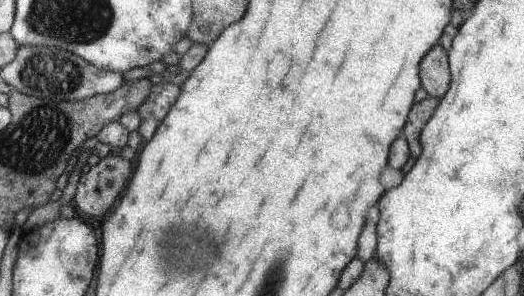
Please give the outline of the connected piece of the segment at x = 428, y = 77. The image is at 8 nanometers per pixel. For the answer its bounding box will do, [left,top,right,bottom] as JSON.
[421,44,449,99]

